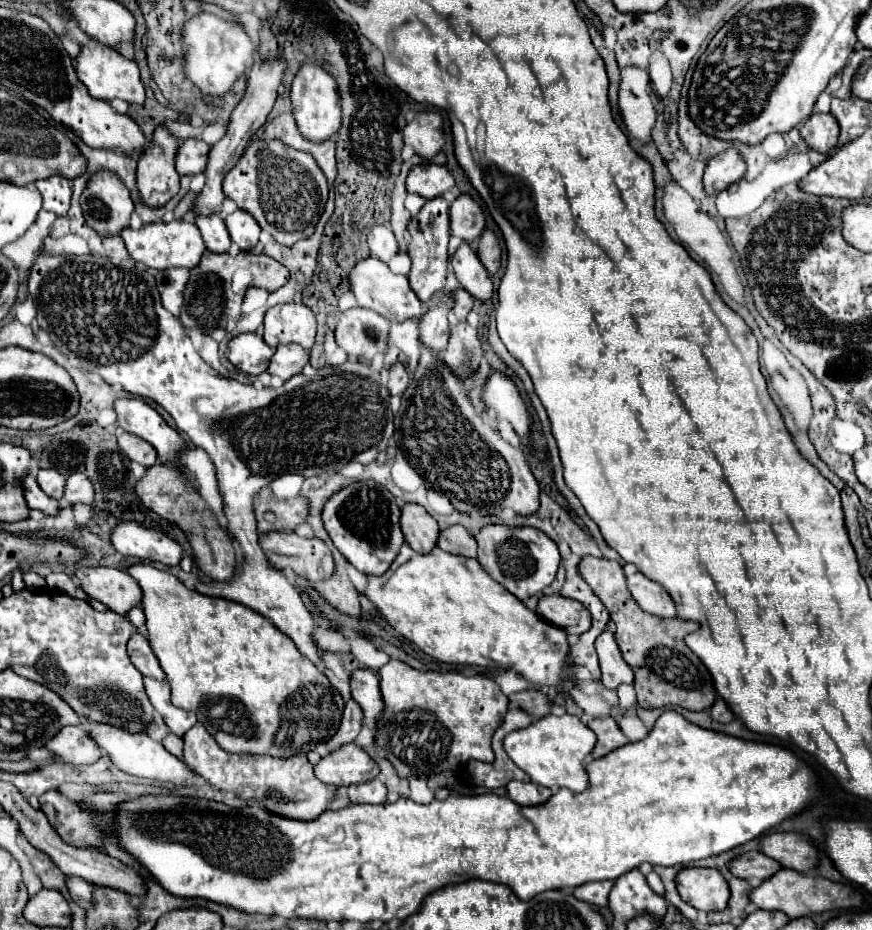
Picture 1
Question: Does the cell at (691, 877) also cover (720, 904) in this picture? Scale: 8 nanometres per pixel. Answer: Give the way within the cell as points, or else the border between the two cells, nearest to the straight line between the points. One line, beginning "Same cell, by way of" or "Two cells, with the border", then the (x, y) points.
Same cell, by way of (705, 892)

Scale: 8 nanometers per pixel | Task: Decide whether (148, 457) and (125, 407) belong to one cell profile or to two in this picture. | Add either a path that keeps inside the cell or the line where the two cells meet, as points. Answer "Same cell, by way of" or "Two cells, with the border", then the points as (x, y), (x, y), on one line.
Two cells, with the border (124, 431), (133, 434), (134, 436), (139, 436), (140, 438), (142, 438), (142, 440), (146, 440), (146, 442), (149, 442), (156, 449), (159, 458)

